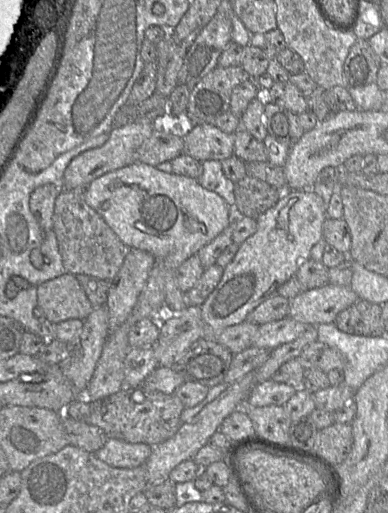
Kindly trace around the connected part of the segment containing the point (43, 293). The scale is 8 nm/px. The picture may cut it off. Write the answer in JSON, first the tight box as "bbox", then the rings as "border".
{"bbox":[37,273,94,325],"border":[[[65,273],[37,286],[37,306],[42,310],[44,320],[52,325],[70,319],[85,320],[94,310],[77,277],[70,273]]]}

